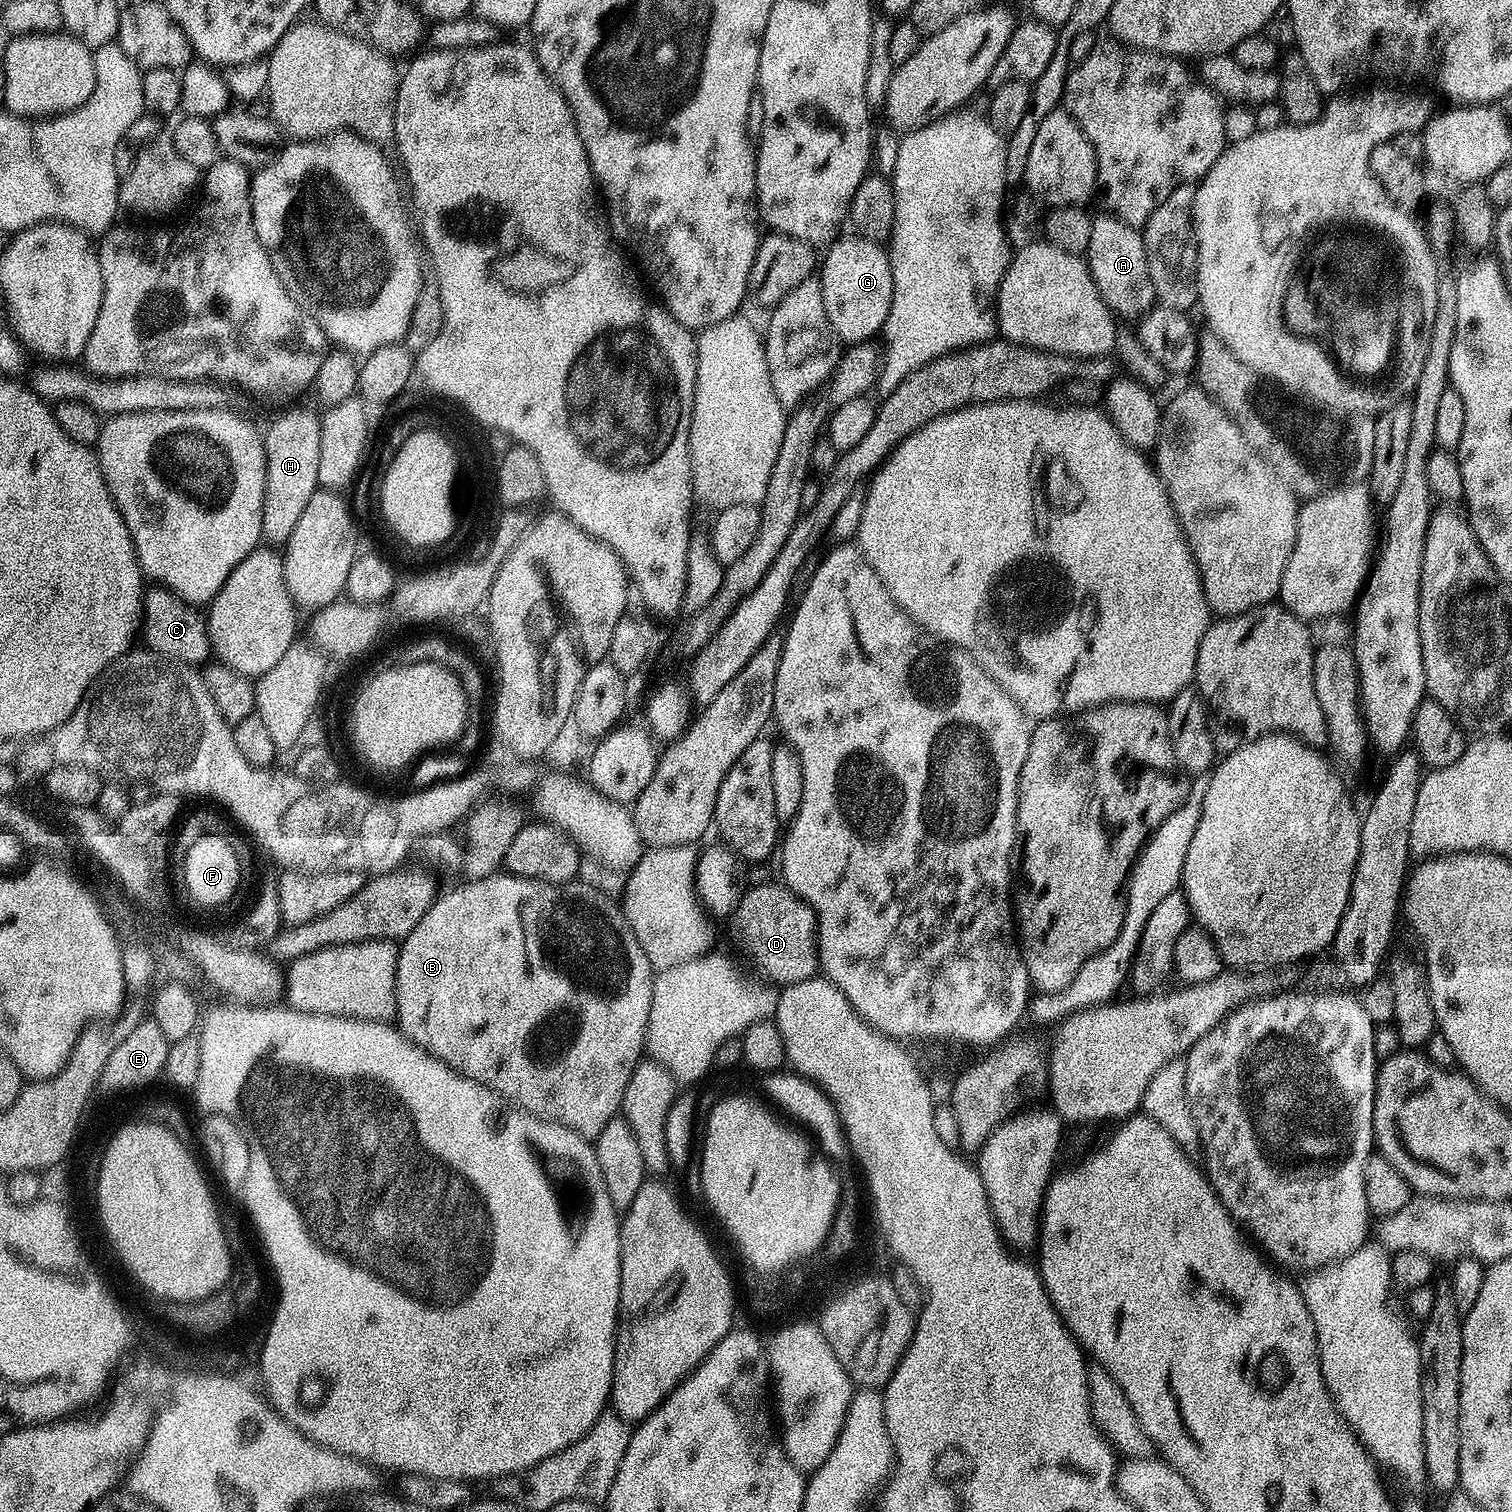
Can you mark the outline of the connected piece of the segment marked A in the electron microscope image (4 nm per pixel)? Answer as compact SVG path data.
M1097 215L1092 221L1090 246L1086 253L1088 269L1111 312L1120 318L1139 318L1158 304L1154 282L1150 282L1144 237L1141 229L1122 222L1114 215L1103 215Z

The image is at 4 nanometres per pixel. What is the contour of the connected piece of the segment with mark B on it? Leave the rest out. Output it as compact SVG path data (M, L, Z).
M511 874L460 882L457 888L452 888L449 892L441 891L422 920L399 945L394 1017L399 1031L423 1052L449 1064L455 1072L477 1080L497 1097L505 1096L519 1111L566 1126L585 1138L595 1138L602 1134L606 1122L617 1119L626 1094L626 1082L630 1082L630 1074L634 1074L637 1064L645 1055L654 979L653 968L647 961L634 930L631 929L621 905L614 901L616 900L611 895L600 892L585 882L547 884L541 880L527 880Z

